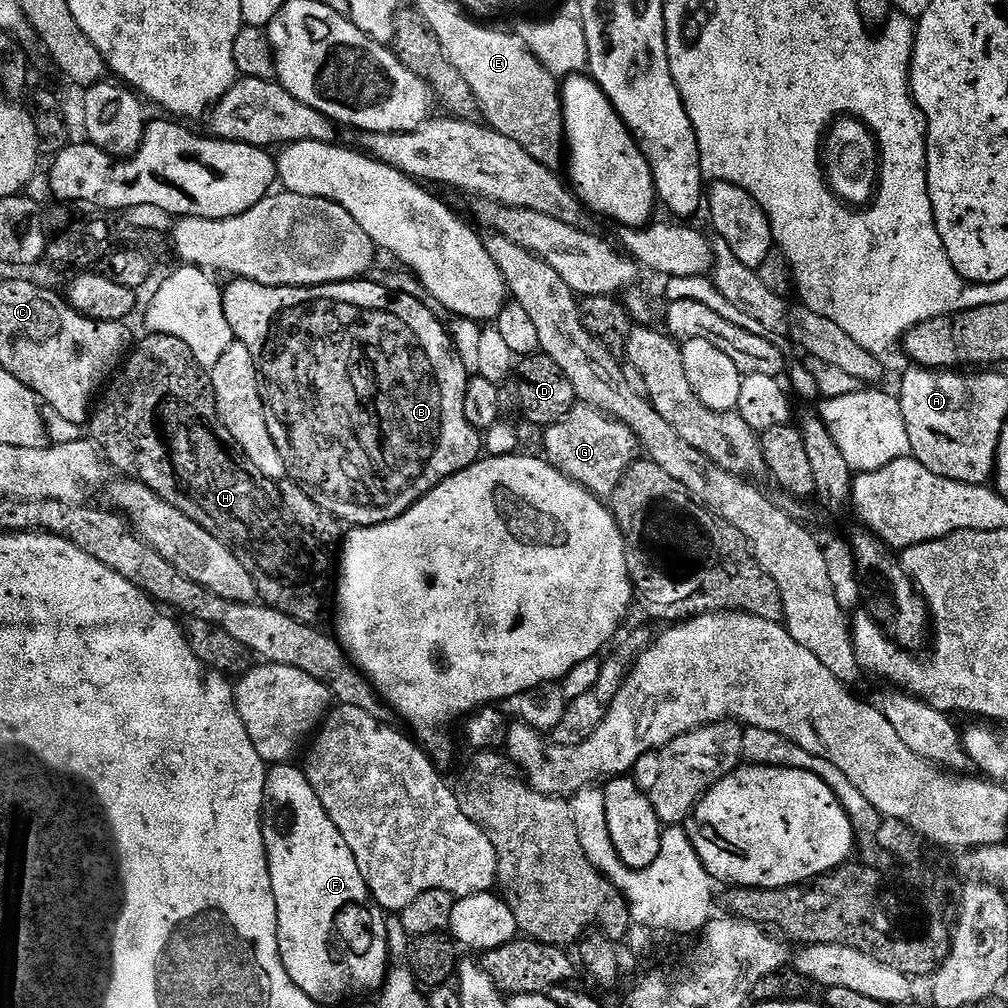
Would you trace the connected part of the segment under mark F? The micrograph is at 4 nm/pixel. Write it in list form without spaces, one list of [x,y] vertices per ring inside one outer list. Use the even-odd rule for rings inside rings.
[[[295,763],[273,764],[268,768],[266,778],[266,790],[264,791],[264,841],[266,842],[266,854],[268,855],[268,873],[274,890],[274,902],[278,910],[278,950],[280,951],[280,964],[286,966],[286,974],[290,974],[294,986],[302,990],[312,1000],[340,1000],[343,996],[360,996],[363,992],[375,993],[383,989],[385,979],[390,971],[388,964],[388,924],[386,913],[375,900],[372,899],[370,890],[366,886],[366,878],[362,878],[362,870],[358,870],[358,862],[354,862],[354,854],[350,854],[350,846],[346,846],[346,838],[330,822],[330,814],[322,806],[314,786],[310,786],[308,777],[304,775],[303,767]]]

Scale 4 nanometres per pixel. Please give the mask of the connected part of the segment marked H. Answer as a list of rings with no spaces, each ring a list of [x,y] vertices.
[[[154,332],[145,335],[145,337],[140,345],[137,343],[129,351],[122,367],[111,377],[110,383],[103,389],[98,403],[91,413],[90,429],[92,428],[92,433],[90,433],[90,436],[98,445],[103,459],[111,467],[113,464],[118,471],[125,472],[123,474],[125,477],[140,481],[150,490],[154,490],[154,494],[161,496],[170,506],[182,510],[182,514],[186,514],[186,518],[198,522],[198,526],[202,526],[202,530],[214,534],[214,538],[218,538],[218,542],[225,544],[236,555],[238,562],[242,562],[242,566],[246,566],[246,570],[250,570],[250,576],[254,578],[256,595],[269,608],[278,610],[303,624],[319,625],[321,623],[319,621],[320,615],[324,612],[324,603],[328,600],[328,575],[331,572],[333,575],[334,572],[333,557],[331,560],[320,549],[323,548],[321,541],[317,540],[315,536],[306,534],[306,530],[299,528],[296,521],[290,518],[289,513],[282,507],[282,492],[277,481],[266,478],[262,474],[262,470],[258,470],[258,466],[254,466],[254,462],[250,462],[250,458],[246,458],[243,450],[234,443],[230,430],[226,430],[226,426],[220,421],[220,415],[216,409],[216,396],[212,393],[212,382],[209,373],[201,368],[199,362],[194,358],[194,354],[190,354],[190,346],[186,346],[186,342],[182,342],[182,338],[174,338],[170,334]]]

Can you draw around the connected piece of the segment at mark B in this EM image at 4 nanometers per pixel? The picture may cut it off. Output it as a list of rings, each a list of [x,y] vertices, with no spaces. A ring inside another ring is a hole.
[[[243,278],[233,279],[231,283],[229,288],[223,289],[226,322],[230,322],[233,337],[244,344],[254,358],[256,377],[260,383],[260,400],[264,404],[270,438],[274,438],[274,446],[278,446],[278,454],[282,454],[286,462],[291,483],[310,494],[310,498],[314,498],[322,510],[348,526],[369,528],[375,524],[385,524],[410,510],[443,480],[466,470],[481,459],[481,433],[470,426],[470,422],[466,422],[464,399],[470,377],[462,358],[456,353],[445,321],[436,317],[425,301],[402,292],[391,292],[375,279],[372,281],[372,278],[343,280],[341,284],[317,284],[315,288],[289,289],[266,286]]]

